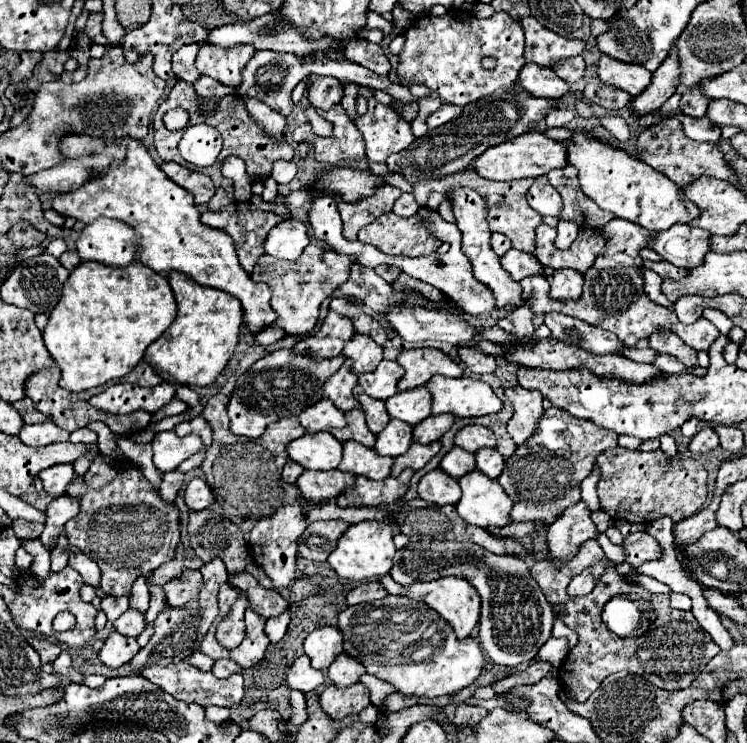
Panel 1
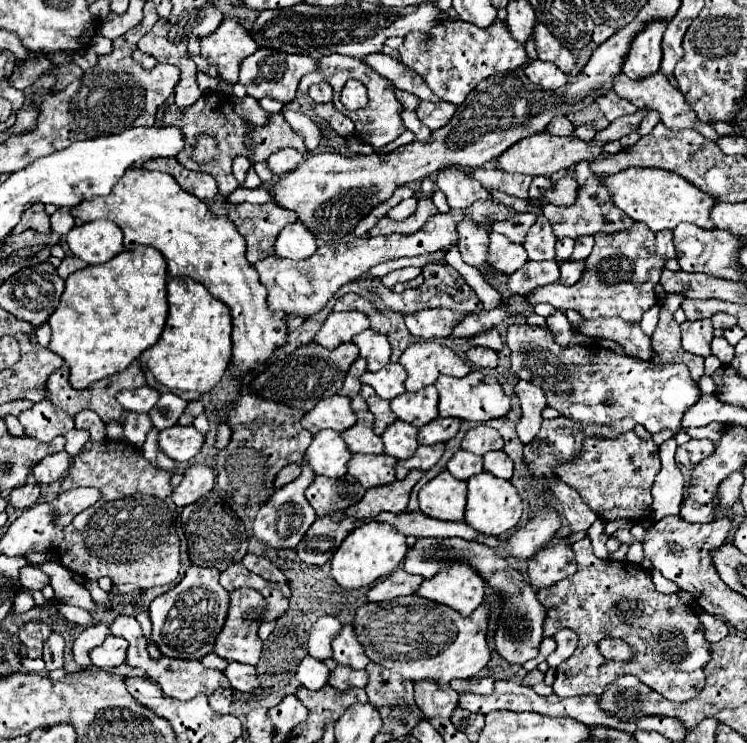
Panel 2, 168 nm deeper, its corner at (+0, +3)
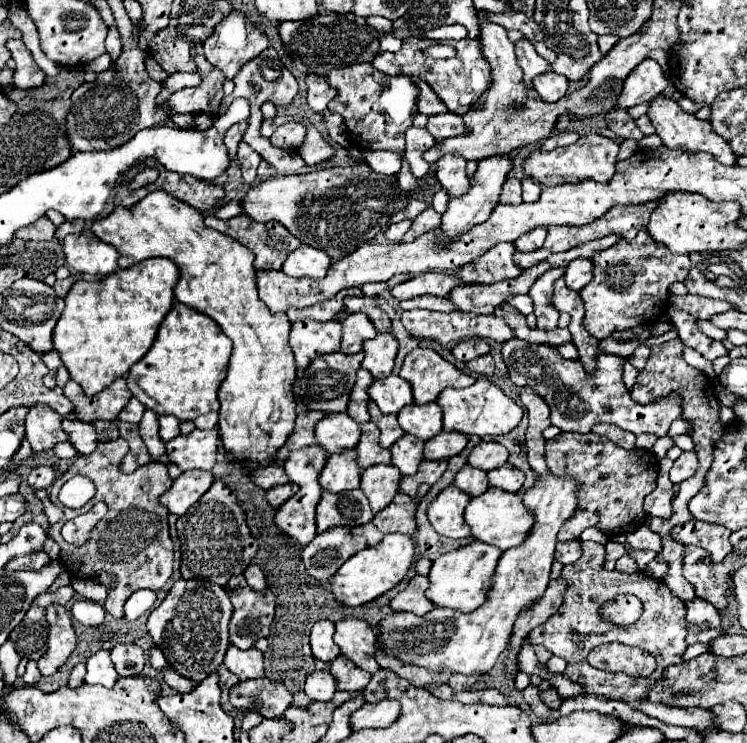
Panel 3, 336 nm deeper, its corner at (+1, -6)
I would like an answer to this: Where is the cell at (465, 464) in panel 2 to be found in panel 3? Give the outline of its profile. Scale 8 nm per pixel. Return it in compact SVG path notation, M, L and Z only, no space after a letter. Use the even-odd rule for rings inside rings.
M464 465L464 467L456 473L454 485L456 485L458 489L462 489L464 493L468 493L470 497L482 495L482 493L490 487L490 485L488 485L488 477L486 477L486 471L476 469L476 467L472 467L472 465Z

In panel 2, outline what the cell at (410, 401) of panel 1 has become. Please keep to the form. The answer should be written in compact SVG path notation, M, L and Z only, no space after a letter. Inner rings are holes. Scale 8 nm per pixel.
M425 386L417 392L403 392L391 400L391 412L415 428L425 426L429 420L439 416L435 386Z

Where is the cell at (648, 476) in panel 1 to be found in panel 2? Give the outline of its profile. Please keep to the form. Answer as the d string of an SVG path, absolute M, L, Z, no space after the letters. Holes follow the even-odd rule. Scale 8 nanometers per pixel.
M625 432L613 440L605 438L587 438L583 442L581 454L569 462L555 468L557 476L573 486L581 498L589 504L601 520L645 520L651 516L649 504L653 502L651 486L661 468L657 446L649 440L643 442L635 432Z

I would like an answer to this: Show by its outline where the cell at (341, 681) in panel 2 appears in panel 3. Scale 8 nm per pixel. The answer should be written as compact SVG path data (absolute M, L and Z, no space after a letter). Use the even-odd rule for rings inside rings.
M340 655L338 659L334 659L330 663L330 671L334 673L336 681L338 681L338 689L340 691L362 691L368 681L370 681L370 673L364 673L360 667L356 667L352 661L348 661L344 655Z

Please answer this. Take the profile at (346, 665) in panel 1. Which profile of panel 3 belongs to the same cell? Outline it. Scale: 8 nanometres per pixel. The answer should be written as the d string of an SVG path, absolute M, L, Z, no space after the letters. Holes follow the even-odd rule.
M356 617L340 619L336 623L334 641L340 645L342 655L352 659L360 669L364 669L368 673L376 673L380 669L374 659L376 633L372 631L372 627L366 621L356 619Z

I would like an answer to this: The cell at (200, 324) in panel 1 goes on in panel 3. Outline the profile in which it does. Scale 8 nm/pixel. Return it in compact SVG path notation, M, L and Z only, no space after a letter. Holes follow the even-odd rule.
M174 303L172 311L162 321L162 325L158 329L158 337L156 337L154 345L150 347L150 351L144 355L142 361L132 365L132 369L126 377L128 389L140 403L144 403L156 415L174 415L180 421L194 421L198 415L220 409L218 387L220 387L220 381L224 381L224 377L226 377L230 351L232 351L230 337L226 337L222 333L222 329L210 317L206 317L194 309L188 309L182 303Z

